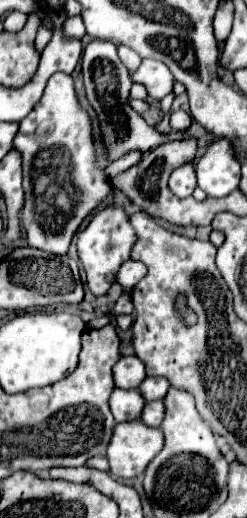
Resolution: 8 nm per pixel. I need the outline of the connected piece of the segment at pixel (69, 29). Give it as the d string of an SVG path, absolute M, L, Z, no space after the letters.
M71 16L71 18L67 18L67 24L65 24L65 32L67 32L69 36L79 36L79 38L83 38L83 36L85 36L83 18L81 18L81 16Z

